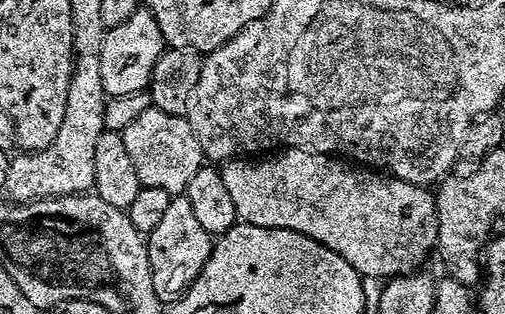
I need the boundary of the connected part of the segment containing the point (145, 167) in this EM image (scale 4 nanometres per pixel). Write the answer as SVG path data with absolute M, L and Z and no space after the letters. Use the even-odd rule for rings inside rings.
M149 108L129 124L122 132L125 152L133 160L133 169L137 172L140 187L159 188L166 194L179 196L186 191L189 180L204 165L205 159L197 140L193 137L186 121L178 114L165 114Z

